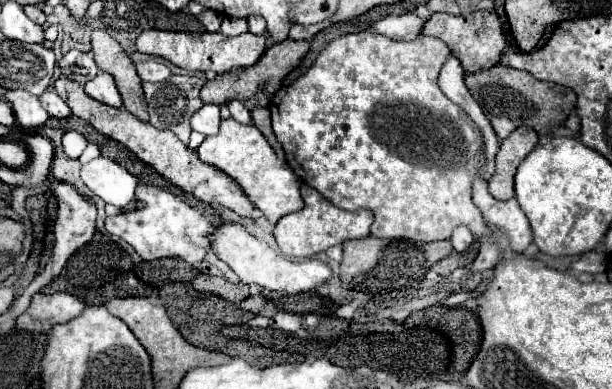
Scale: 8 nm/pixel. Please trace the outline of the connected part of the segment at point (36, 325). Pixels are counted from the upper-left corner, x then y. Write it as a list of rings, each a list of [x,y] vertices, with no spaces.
[[[36,294],[30,308],[18,318],[16,328],[50,332],[56,324],[70,322],[84,312],[86,304],[72,294]]]

